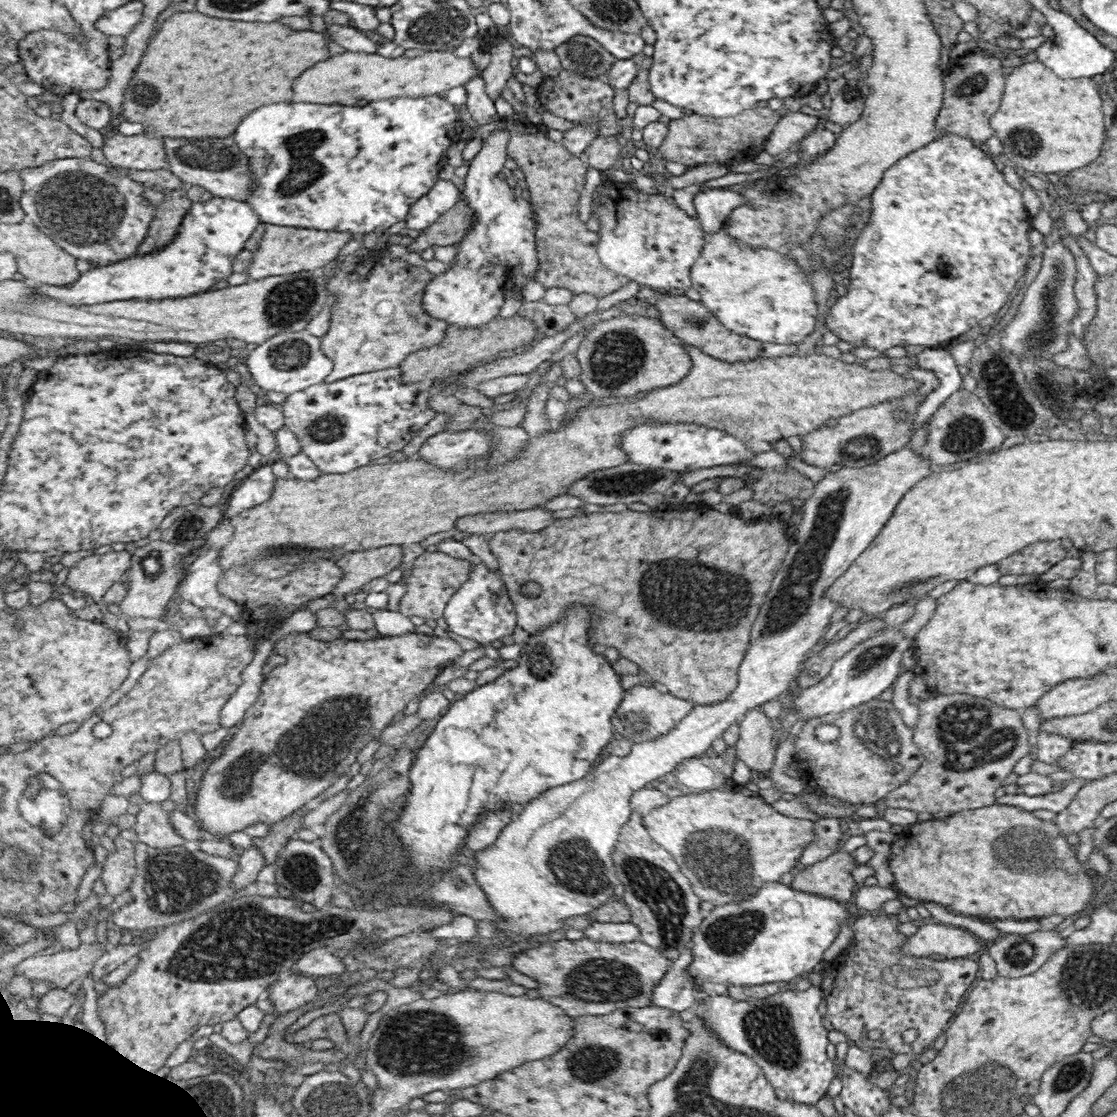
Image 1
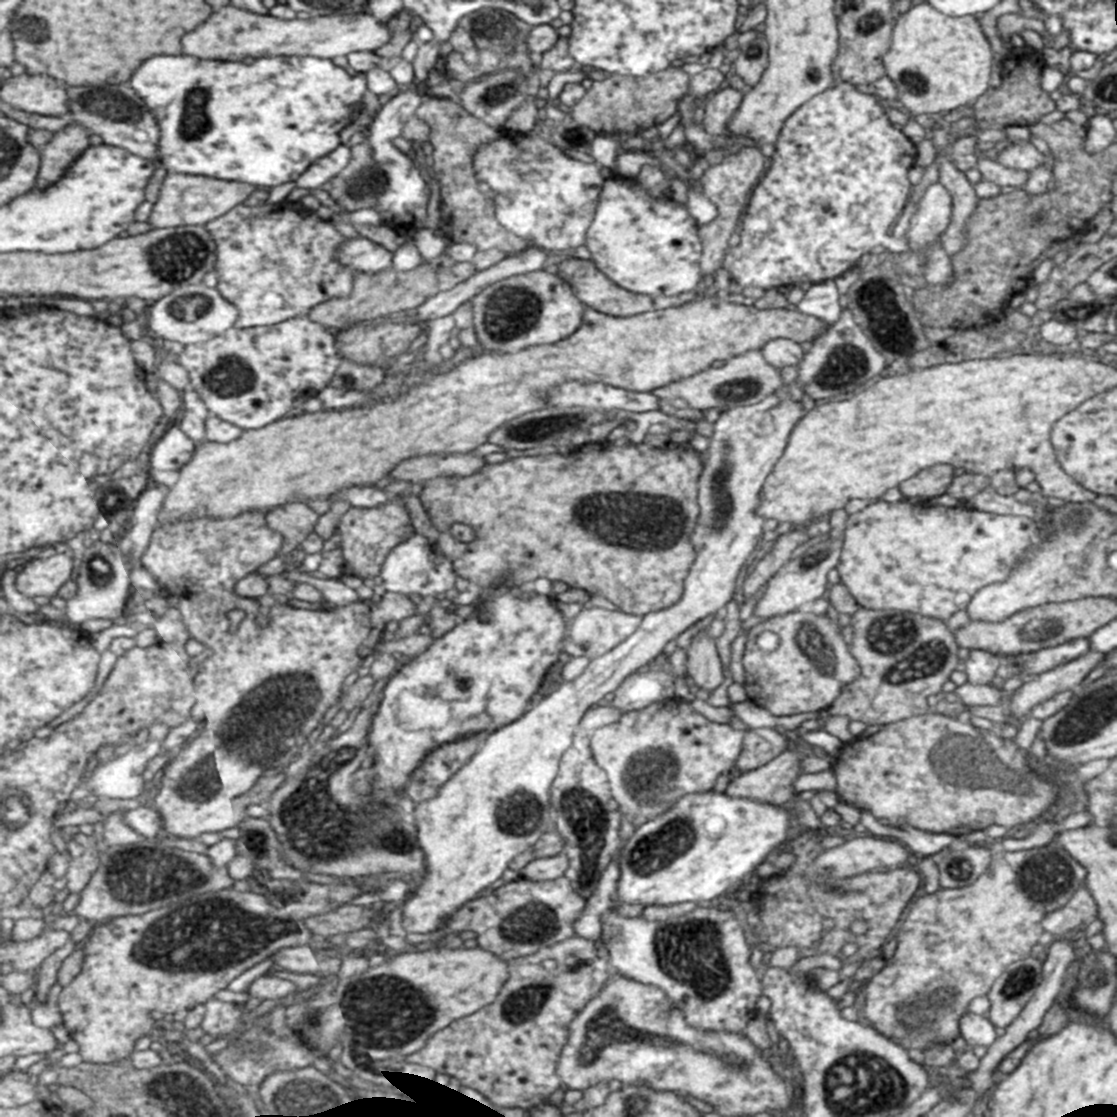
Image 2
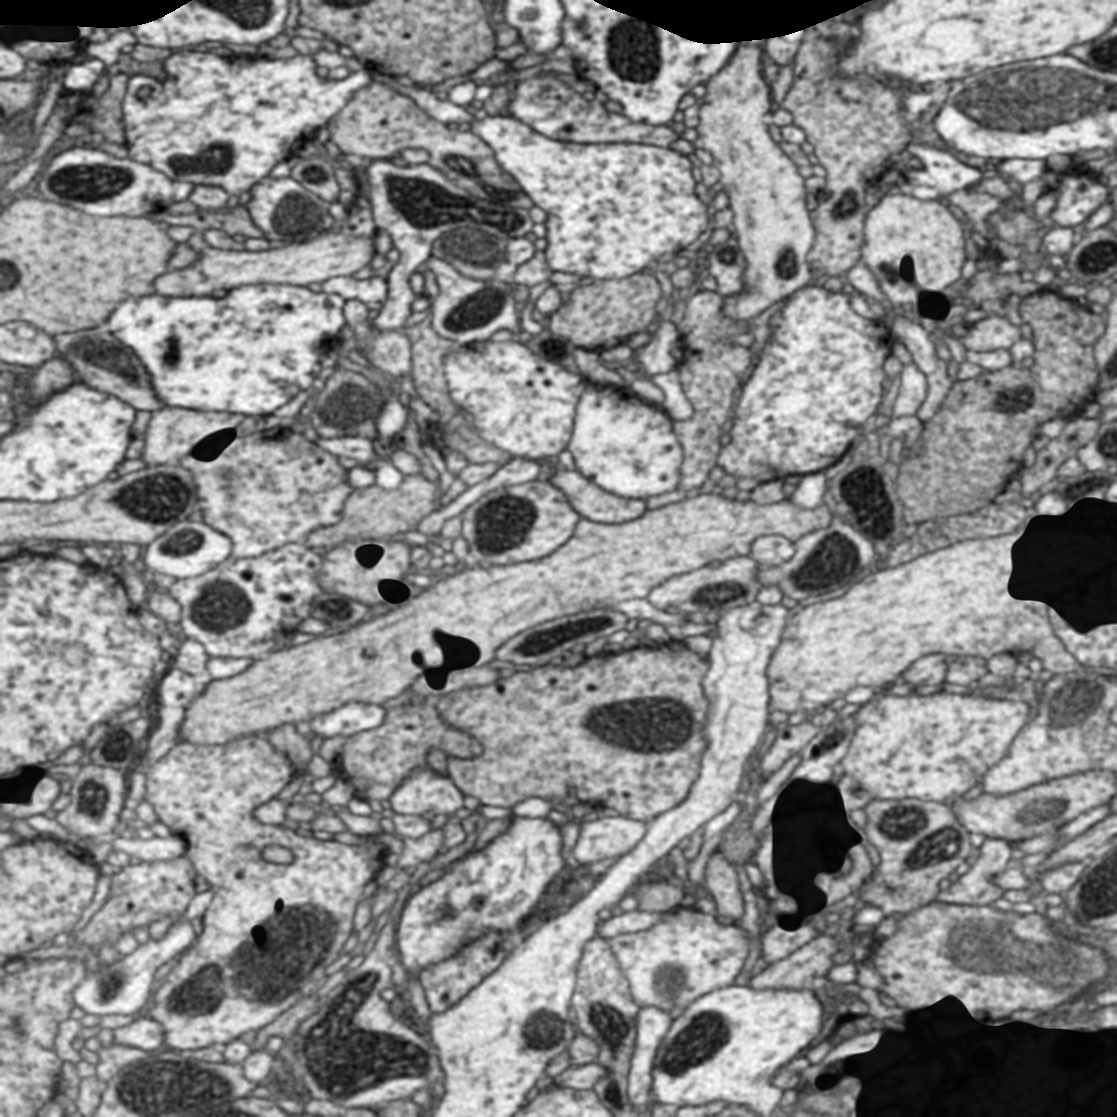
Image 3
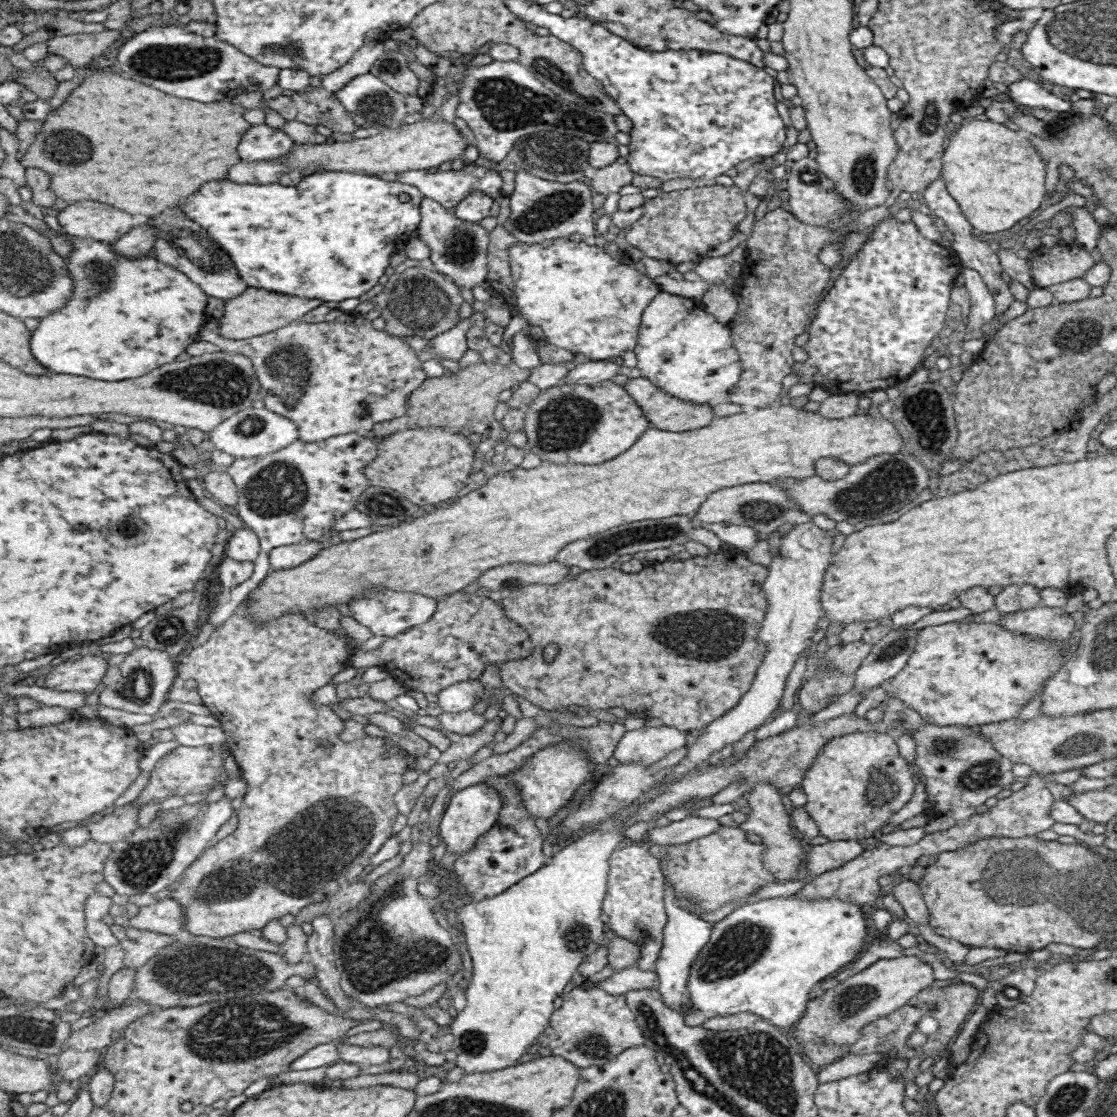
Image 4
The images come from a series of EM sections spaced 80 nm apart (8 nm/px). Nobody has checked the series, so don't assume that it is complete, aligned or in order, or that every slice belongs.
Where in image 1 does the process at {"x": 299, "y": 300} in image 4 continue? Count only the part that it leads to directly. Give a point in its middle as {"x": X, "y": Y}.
{"x": 284, "y": 251}

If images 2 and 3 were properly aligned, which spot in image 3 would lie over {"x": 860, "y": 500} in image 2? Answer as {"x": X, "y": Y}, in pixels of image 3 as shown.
{"x": 860, "y": 692}

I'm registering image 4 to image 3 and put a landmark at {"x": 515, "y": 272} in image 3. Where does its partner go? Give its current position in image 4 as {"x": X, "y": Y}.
{"x": 590, "y": 176}

